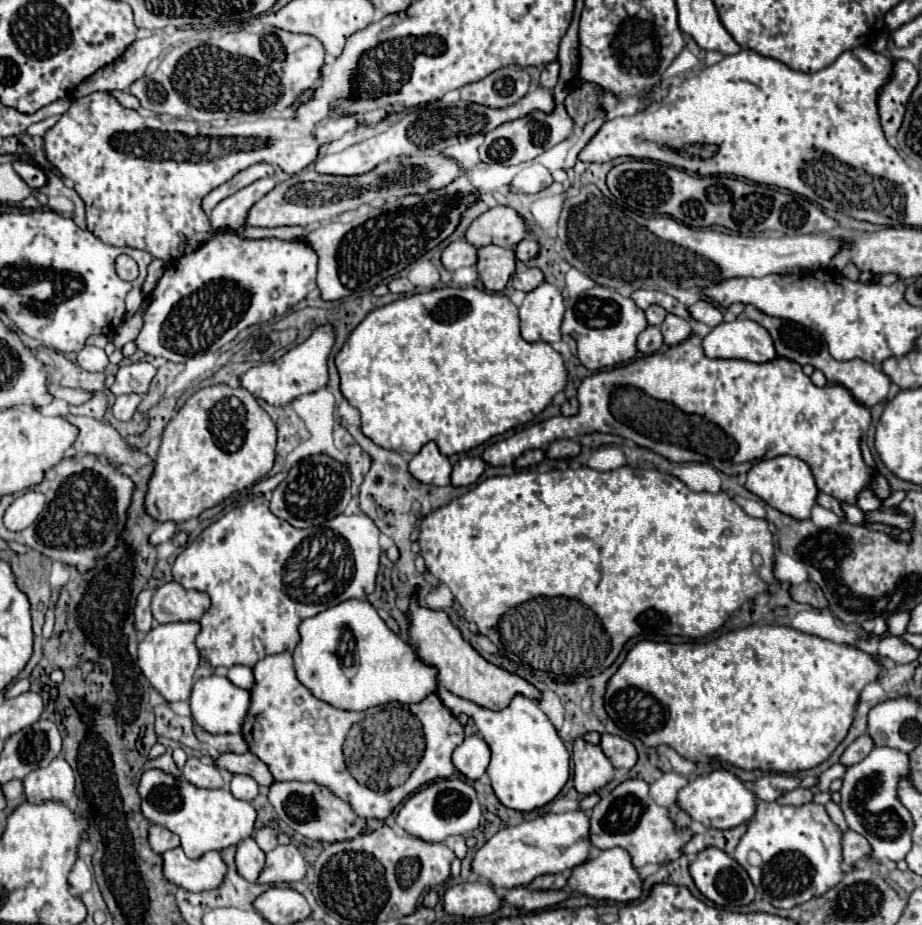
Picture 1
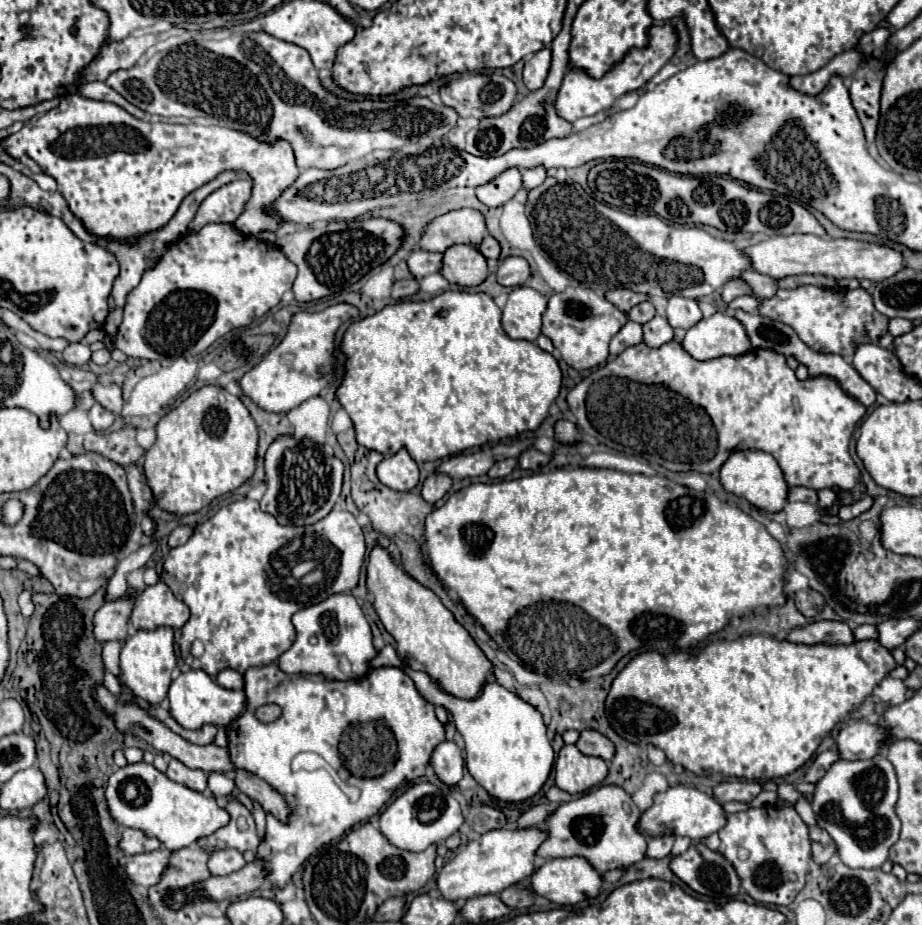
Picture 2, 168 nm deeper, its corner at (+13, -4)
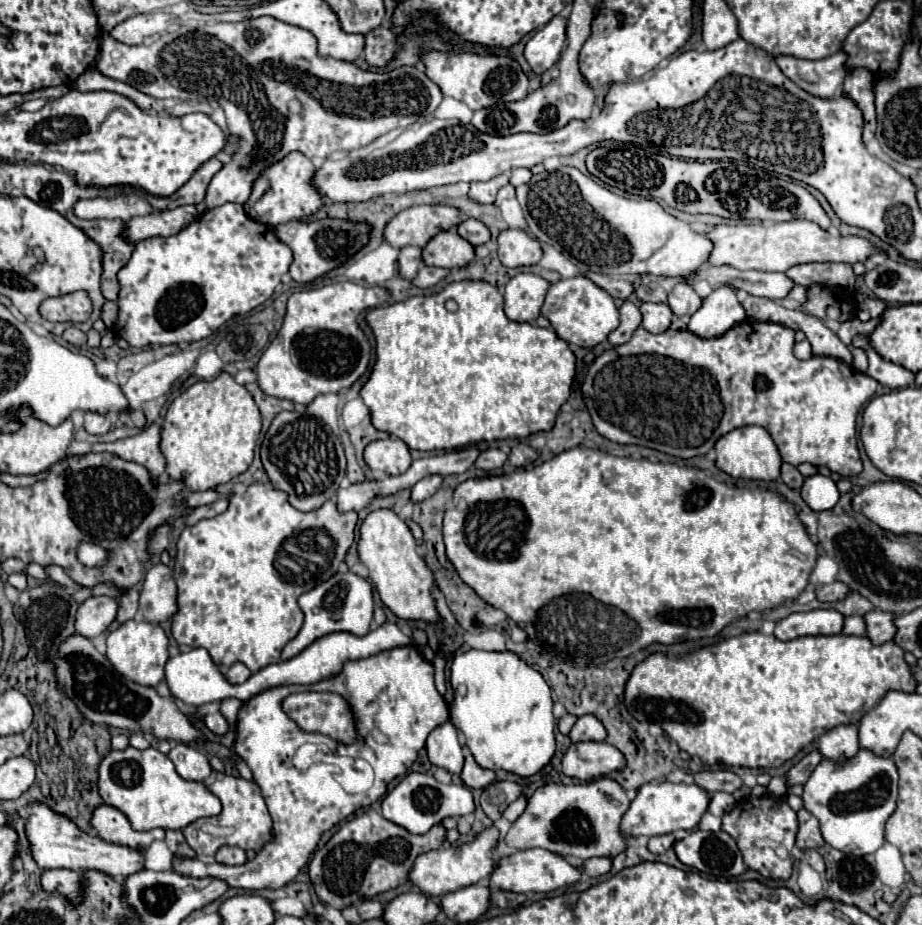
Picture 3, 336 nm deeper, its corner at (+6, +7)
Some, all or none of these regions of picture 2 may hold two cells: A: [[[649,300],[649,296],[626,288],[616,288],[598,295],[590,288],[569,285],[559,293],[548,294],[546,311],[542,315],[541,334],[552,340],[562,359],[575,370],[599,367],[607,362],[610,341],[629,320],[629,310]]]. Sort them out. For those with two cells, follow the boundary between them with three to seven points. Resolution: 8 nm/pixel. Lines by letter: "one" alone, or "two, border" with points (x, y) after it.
A: two, border (602, 296), (614, 304), (626, 313)

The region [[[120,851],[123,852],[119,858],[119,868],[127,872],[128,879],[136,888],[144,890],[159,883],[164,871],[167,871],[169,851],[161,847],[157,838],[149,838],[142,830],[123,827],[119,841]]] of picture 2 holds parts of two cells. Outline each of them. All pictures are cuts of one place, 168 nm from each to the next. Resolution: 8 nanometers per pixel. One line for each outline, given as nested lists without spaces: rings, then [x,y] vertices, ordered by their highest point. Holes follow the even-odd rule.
[[[123,827],[120,833],[119,848],[123,855],[135,855],[153,852],[162,847],[157,838],[145,836],[142,830]]]
[[[164,848],[153,852],[122,855],[119,858],[119,868],[127,872],[128,879],[136,888],[144,890],[159,883],[168,867],[169,851]]]

